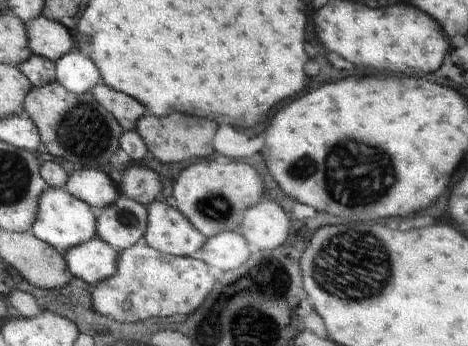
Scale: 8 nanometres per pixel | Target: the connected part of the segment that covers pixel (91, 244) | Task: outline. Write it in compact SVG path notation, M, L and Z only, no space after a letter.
M98 236L72 247L65 255L72 277L93 286L115 274L118 259L119 253Z

